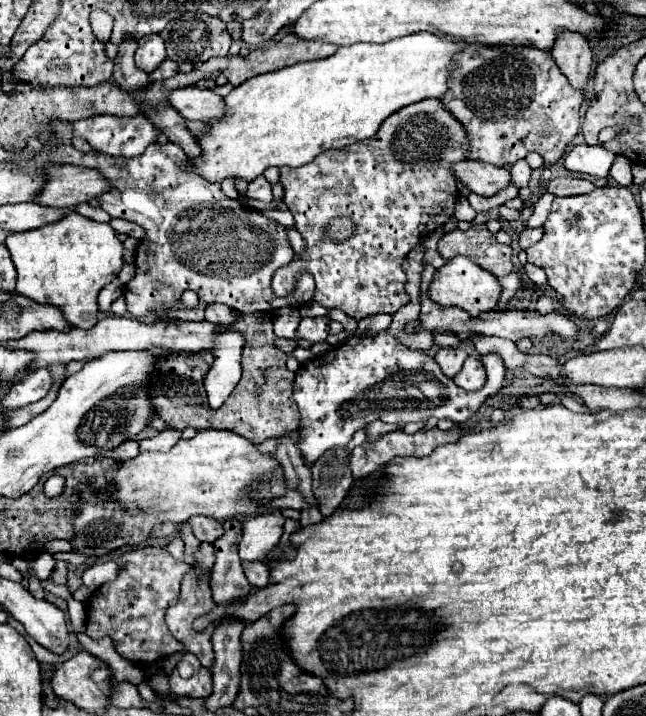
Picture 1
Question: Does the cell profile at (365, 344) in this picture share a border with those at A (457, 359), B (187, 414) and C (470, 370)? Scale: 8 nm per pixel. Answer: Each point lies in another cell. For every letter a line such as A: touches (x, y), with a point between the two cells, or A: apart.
A: touches (441, 369)
B: touches (295, 403)
C: touches (476, 390)

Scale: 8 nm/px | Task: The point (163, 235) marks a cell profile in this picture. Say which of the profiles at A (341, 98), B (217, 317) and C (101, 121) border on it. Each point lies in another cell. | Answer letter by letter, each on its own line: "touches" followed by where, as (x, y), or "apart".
A: touches (201, 177)
B: touches (220, 303)
C: touches (141, 151)

